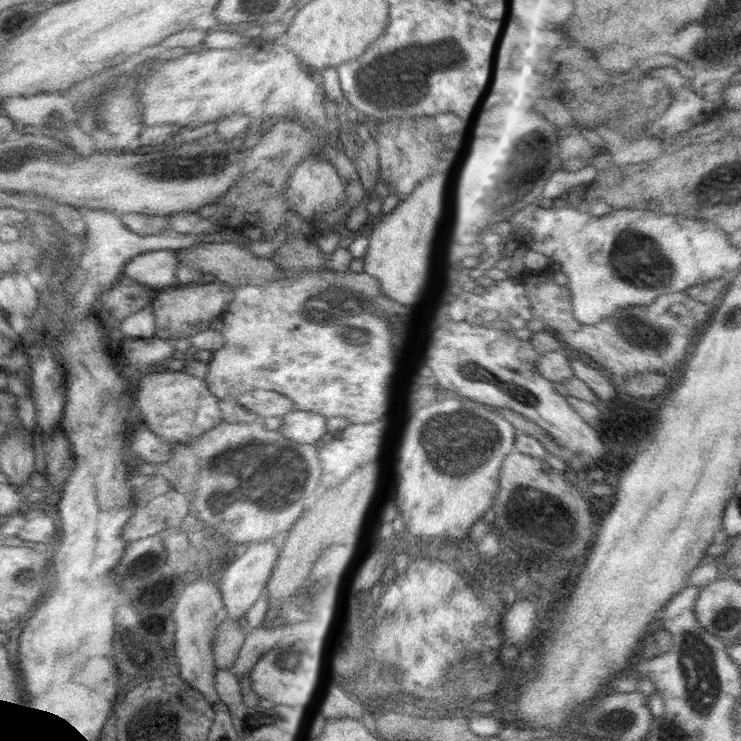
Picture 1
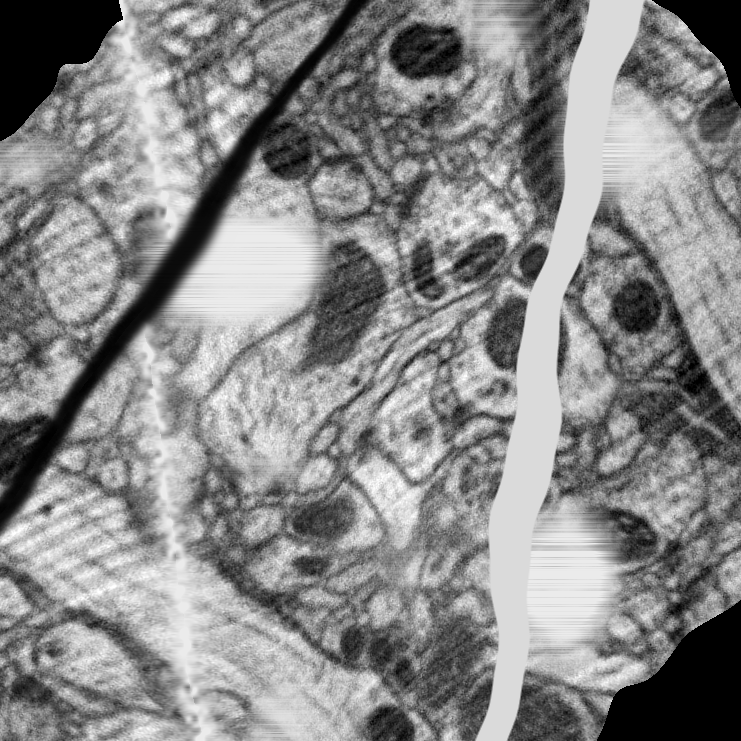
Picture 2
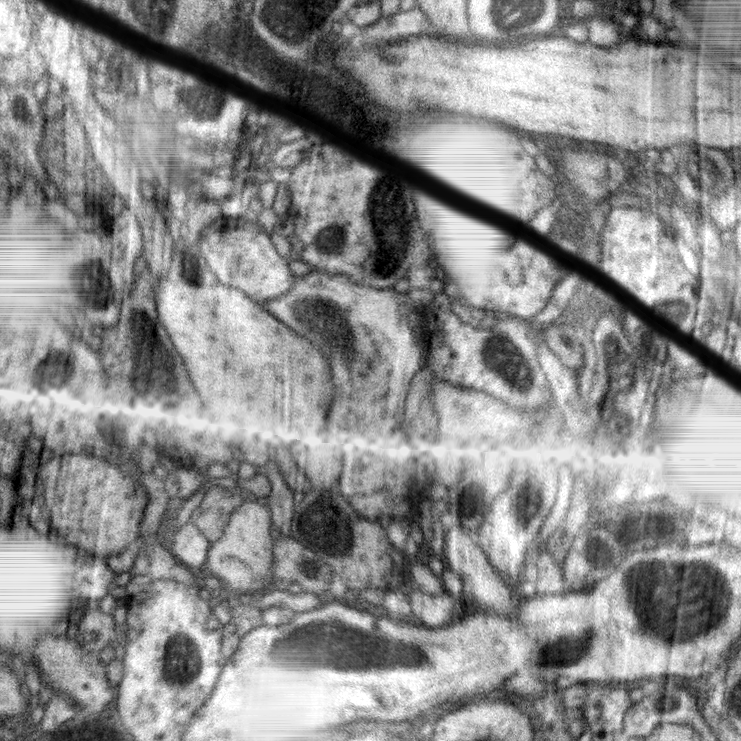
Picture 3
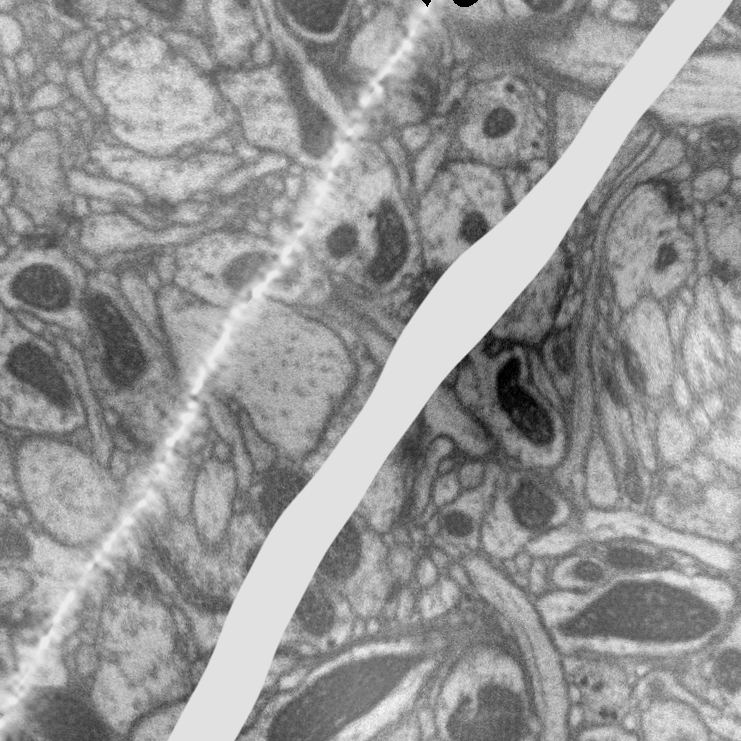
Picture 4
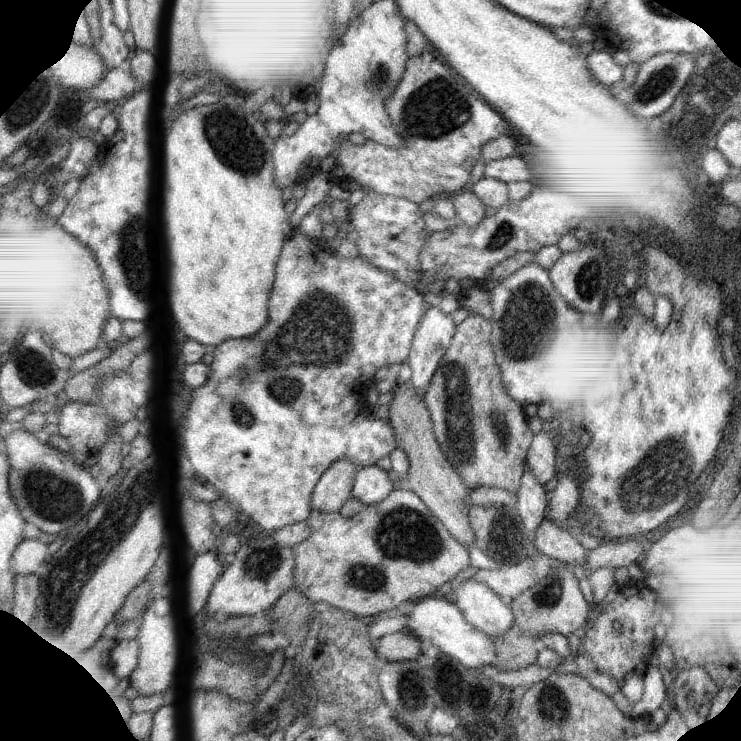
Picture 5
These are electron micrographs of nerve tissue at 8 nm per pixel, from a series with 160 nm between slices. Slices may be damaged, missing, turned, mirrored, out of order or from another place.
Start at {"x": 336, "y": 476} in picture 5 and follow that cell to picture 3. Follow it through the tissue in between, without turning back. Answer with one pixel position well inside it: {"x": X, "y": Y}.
{"x": 468, "y": 563}

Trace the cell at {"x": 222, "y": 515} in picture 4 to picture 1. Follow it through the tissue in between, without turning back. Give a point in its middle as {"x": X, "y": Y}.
{"x": 45, "y": 166}

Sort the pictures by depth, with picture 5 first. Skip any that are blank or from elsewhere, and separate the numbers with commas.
5, 1, 2, 3, 4

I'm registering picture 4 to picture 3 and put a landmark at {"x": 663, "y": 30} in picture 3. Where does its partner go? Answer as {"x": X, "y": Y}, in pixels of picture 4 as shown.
{"x": 729, "y": 33}

